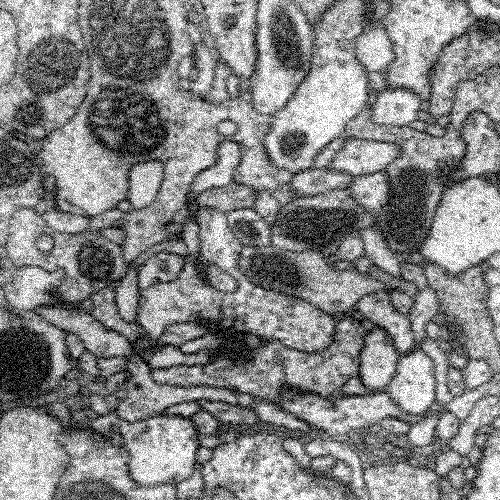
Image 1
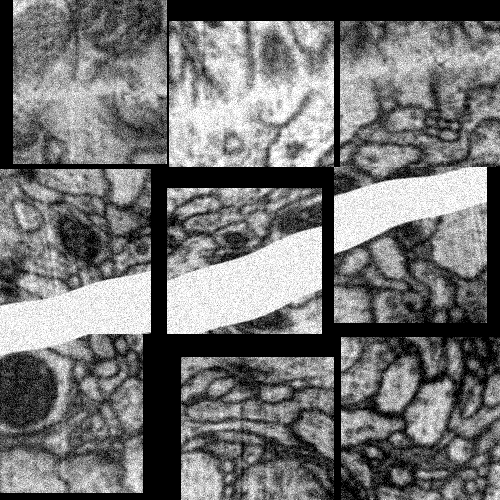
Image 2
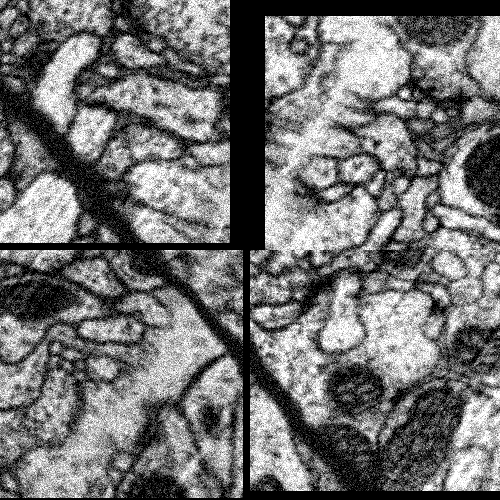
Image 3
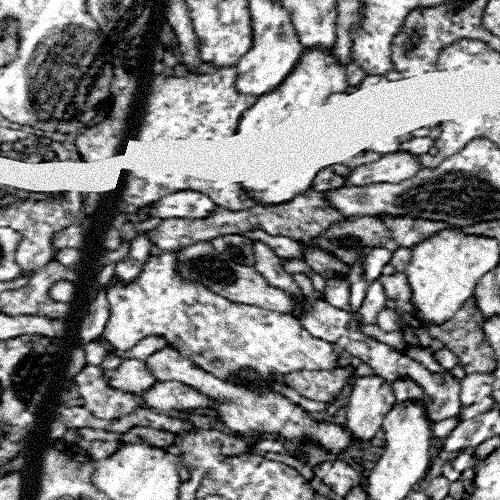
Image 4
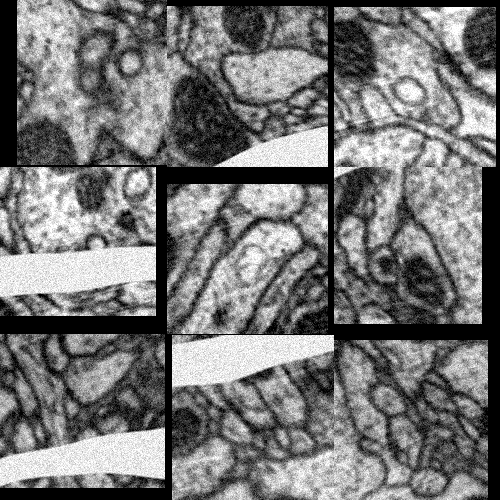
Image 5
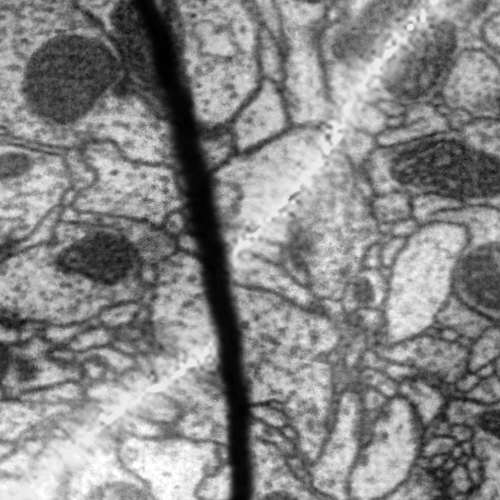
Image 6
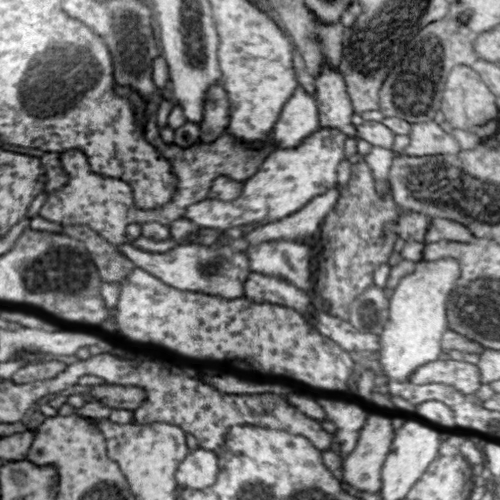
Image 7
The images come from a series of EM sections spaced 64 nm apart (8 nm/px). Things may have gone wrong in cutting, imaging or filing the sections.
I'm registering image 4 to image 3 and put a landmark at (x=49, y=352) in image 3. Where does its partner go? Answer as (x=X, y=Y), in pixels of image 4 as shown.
(x=439, y=145)

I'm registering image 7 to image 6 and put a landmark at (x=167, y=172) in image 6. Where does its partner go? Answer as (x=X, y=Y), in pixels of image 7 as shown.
(x=125, y=184)

